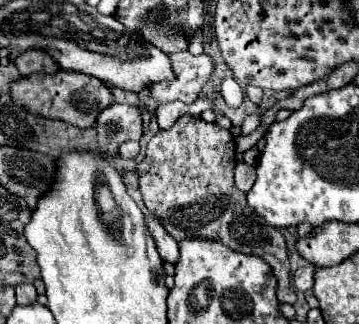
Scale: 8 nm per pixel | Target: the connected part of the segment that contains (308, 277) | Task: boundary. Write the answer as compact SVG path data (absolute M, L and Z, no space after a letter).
M307 264L303 268L297 268L295 274L293 274L293 286L295 290L305 292L305 290L312 289L314 286L314 274L315 266L313 264Z

